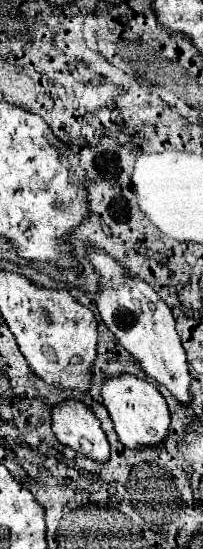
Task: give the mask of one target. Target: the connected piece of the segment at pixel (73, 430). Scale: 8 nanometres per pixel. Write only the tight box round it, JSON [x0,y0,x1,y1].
[52,402,110,464]

